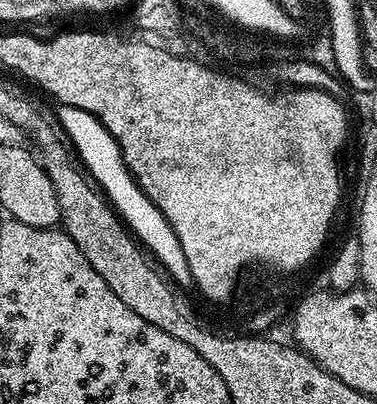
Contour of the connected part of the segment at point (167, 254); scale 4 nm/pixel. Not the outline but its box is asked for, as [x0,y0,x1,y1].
[54,105,193,288]

